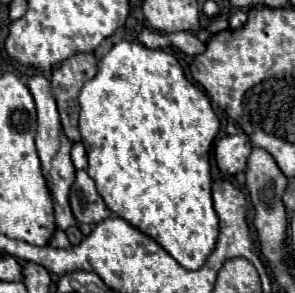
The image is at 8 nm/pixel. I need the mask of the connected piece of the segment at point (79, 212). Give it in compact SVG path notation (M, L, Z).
M86 170L76 172L76 180L70 190L70 206L78 222L92 224L92 226L112 216L102 196L96 192L94 180L86 174Z

